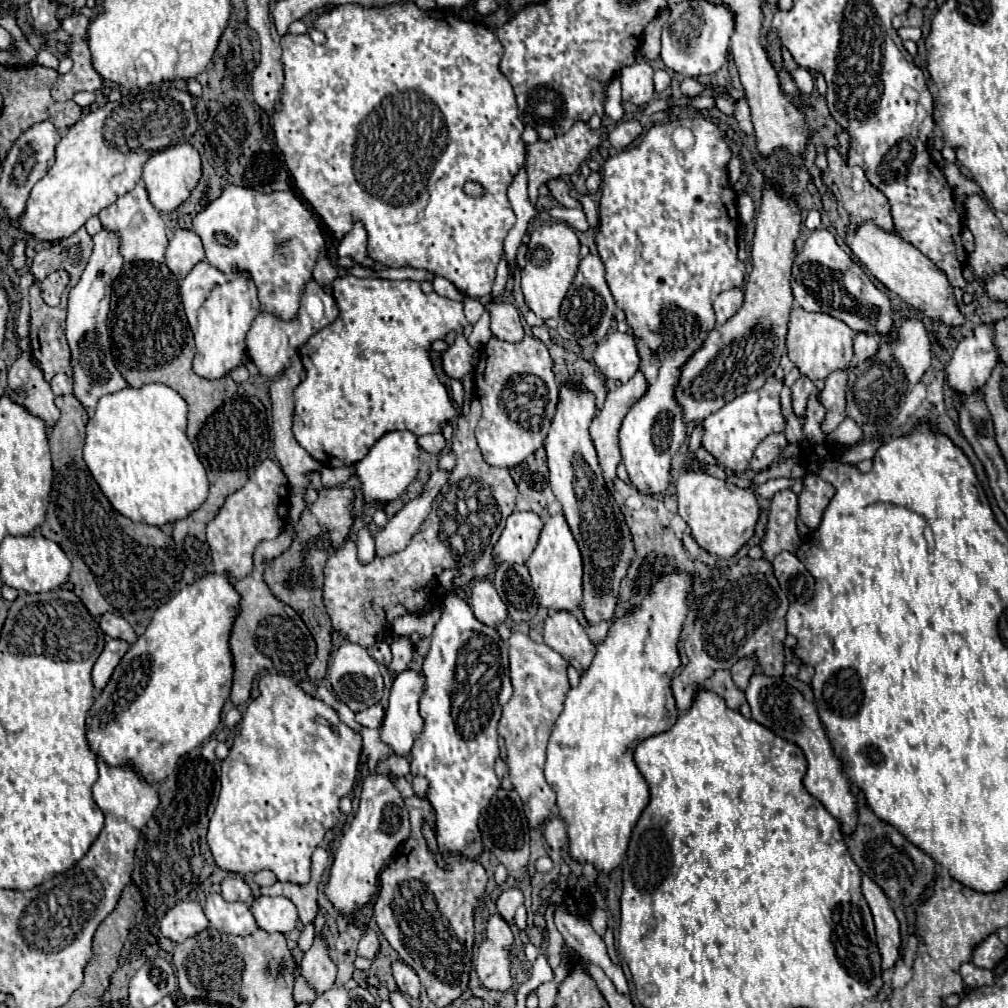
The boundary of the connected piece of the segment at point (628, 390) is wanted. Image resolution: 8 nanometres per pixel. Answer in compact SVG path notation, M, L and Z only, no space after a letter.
M637 371L637 375L627 381L627 383L621 383L617 385L615 389L611 389L607 393L607 399L605 399L605 405L603 409L597 413L597 417L593 419L591 423L591 439L595 443L595 449L597 449L597 455L599 455L599 463L601 463L601 469L603 469L603 475L605 475L605 481L607 485L611 487L613 485L613 479L617 477L617 465L621 461L621 453L619 453L619 439L617 439L617 433L619 433L619 427L621 427L621 421L623 417L627 415L627 411L635 405L635 401L639 401L639 397L643 397L643 393L647 391L647 381L643 377L641 371Z

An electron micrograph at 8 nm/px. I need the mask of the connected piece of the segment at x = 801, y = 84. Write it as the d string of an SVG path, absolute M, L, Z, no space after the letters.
M795 67L795 69L791 71L791 77L793 77L793 81L795 81L795 85L799 87L801 93L807 93L807 95L809 95L809 93L815 89L815 81L813 81L813 75L811 75L809 69Z

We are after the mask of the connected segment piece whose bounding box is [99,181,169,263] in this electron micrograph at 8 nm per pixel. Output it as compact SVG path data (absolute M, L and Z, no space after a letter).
M139 181L133 191L119 197L111 207L103 209L99 213L99 219L101 219L105 231L119 235L119 253L123 255L125 261L129 261L129 263L131 261L155 261L155 263L165 261L165 249L167 249L167 241L169 241L167 229L165 229L165 223L163 223L159 211L151 205L143 181Z

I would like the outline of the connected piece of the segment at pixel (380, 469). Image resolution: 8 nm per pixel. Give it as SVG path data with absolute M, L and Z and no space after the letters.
M389 431L371 447L371 451L357 463L357 477L363 485L365 499L375 505L385 505L397 499L419 471L419 445L411 431Z

